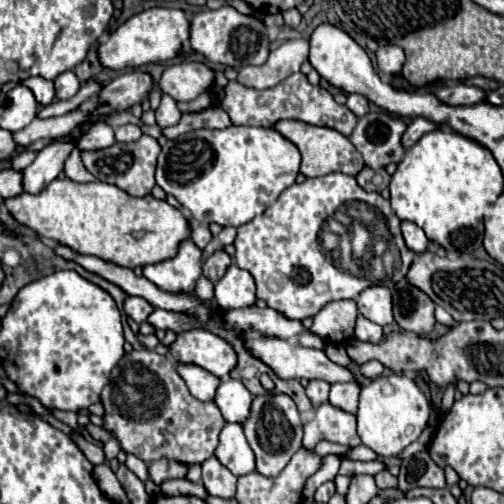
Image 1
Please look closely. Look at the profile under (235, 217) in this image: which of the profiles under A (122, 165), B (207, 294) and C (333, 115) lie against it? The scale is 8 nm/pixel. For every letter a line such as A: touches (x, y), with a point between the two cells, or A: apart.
A: touches (155, 165)
B: apart
C: touches (253, 125)

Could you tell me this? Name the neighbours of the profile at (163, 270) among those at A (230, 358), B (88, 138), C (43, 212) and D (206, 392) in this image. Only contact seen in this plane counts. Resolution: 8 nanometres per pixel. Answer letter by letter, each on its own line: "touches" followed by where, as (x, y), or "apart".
A: apart
B: apart
C: touches (167, 259)
D: apart

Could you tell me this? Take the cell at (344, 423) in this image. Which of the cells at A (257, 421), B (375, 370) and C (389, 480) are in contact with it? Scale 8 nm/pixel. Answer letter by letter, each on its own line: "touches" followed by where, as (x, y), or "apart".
A: touches (303, 435)
B: apart
C: apart

